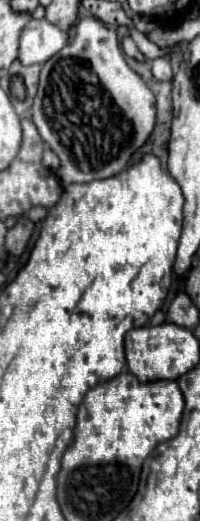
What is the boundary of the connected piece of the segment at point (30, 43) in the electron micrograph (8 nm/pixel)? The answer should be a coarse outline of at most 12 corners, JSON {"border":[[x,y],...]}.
{"border":[[46,18],[20,36],[24,66],[44,64],[68,44],[68,32]]}

